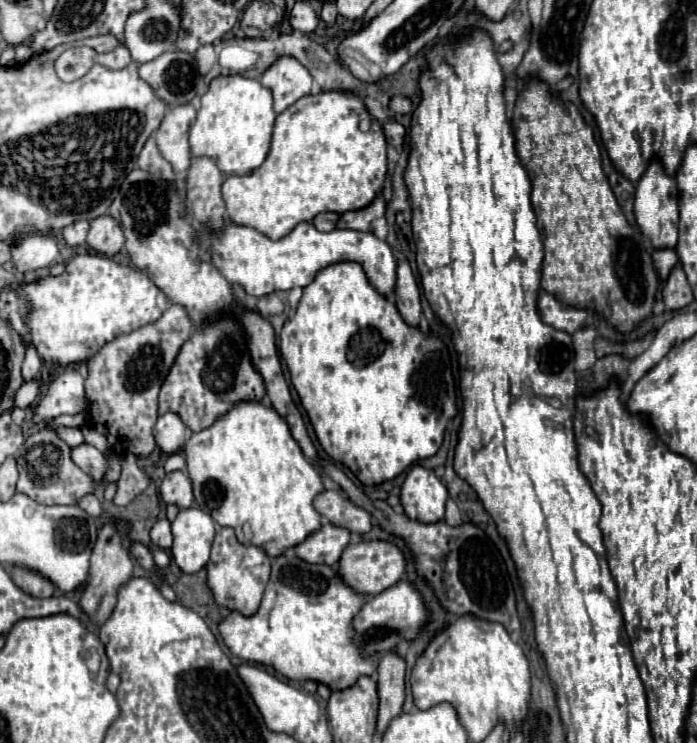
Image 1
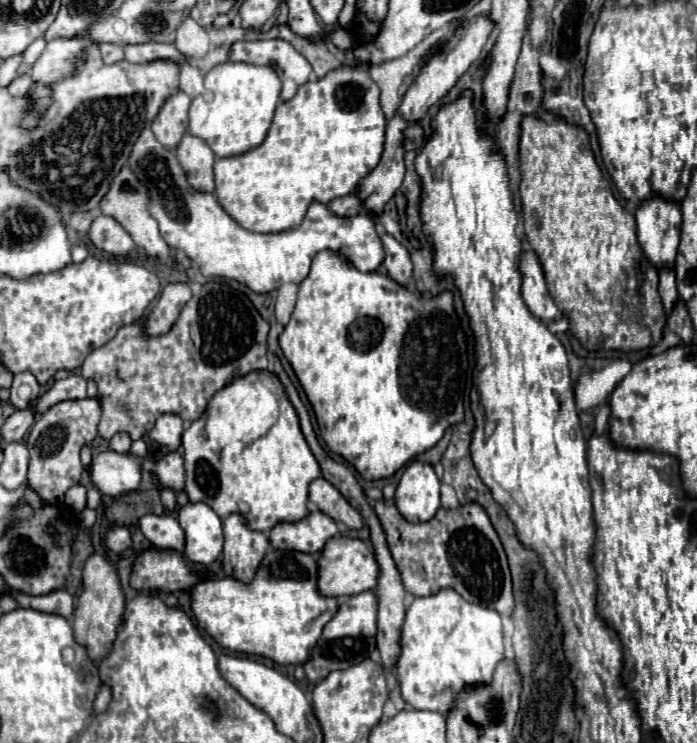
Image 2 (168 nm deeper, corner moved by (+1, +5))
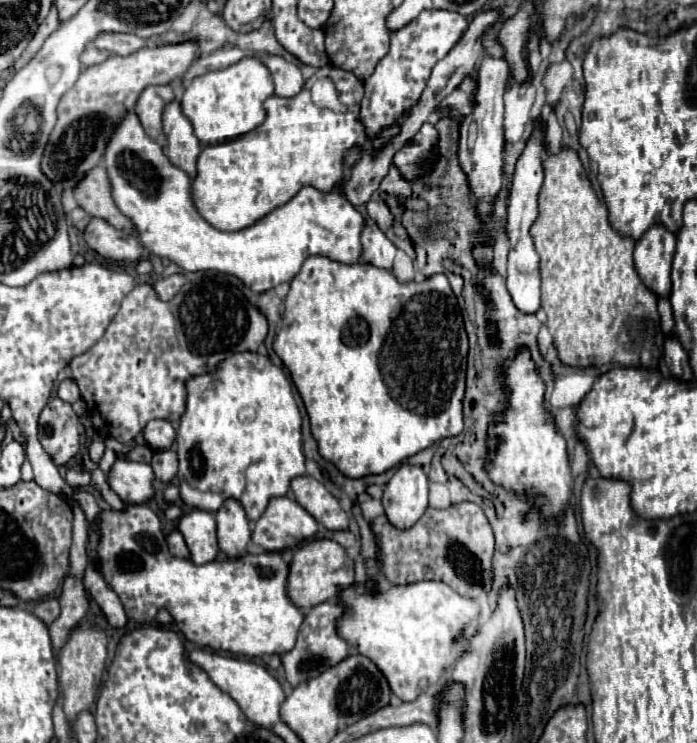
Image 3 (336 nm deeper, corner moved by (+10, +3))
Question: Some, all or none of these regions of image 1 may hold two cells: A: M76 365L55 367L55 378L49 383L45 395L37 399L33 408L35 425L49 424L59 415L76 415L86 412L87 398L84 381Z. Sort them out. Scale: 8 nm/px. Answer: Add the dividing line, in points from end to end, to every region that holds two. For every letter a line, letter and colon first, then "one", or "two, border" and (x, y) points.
A: one

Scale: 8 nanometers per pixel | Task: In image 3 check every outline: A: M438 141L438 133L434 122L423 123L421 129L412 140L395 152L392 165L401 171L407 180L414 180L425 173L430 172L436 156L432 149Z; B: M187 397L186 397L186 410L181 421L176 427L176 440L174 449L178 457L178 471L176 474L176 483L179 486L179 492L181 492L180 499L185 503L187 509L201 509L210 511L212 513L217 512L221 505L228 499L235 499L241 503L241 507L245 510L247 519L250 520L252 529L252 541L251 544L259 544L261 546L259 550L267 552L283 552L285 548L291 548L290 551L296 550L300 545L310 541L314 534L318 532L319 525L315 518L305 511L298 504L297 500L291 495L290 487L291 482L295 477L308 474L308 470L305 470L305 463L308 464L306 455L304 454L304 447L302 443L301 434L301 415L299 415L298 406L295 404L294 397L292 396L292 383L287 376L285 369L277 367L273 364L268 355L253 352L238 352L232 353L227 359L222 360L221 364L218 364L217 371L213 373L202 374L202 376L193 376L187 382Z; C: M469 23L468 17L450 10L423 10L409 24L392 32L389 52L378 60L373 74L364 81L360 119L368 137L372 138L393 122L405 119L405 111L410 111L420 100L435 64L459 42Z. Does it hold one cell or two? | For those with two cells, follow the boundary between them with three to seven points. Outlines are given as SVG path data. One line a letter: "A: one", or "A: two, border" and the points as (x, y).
A: one
B: two, border (290, 494), (273, 497), (252, 525)
C: one

